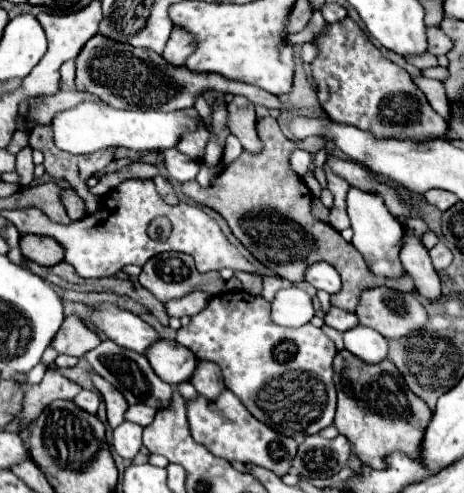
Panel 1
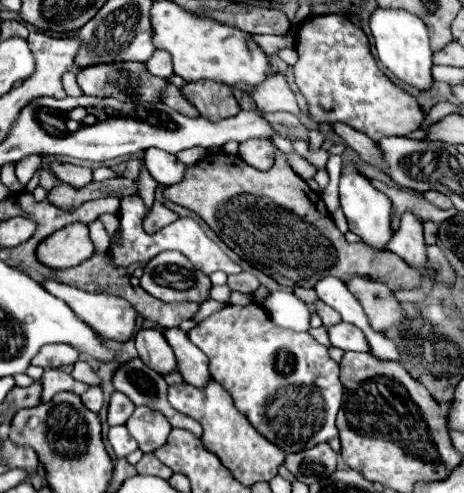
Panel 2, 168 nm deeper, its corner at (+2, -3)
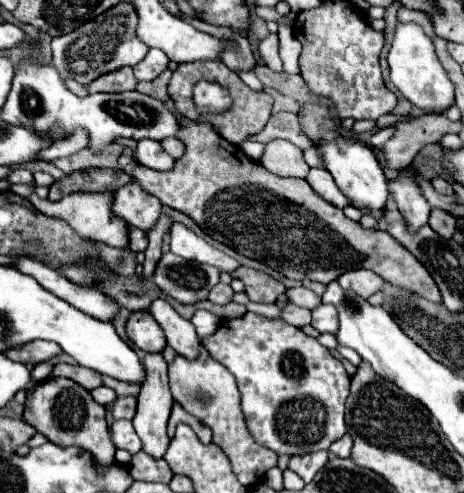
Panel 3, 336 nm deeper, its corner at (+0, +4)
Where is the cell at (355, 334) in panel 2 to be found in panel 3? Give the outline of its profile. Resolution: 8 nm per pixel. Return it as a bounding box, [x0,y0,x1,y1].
[312,304,338,334]

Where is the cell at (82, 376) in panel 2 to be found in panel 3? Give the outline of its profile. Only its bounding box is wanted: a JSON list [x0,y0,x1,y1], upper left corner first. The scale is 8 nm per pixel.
[104,378,140,398]

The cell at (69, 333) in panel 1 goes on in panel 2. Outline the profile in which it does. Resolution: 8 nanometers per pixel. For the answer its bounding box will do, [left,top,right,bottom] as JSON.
[32,343,80,367]

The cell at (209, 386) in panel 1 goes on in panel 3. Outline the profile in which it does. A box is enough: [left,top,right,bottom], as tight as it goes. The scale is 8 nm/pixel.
[148,298,200,360]

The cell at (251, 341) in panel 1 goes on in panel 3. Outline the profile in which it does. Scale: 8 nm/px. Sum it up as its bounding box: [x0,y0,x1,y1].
[202,312,350,456]

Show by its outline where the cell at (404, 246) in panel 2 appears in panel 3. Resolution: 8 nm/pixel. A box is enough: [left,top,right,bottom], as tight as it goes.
[388,170,432,232]

